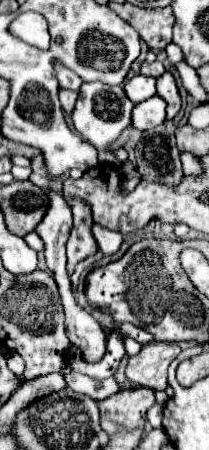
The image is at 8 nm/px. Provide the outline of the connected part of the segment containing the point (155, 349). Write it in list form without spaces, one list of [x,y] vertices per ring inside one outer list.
[[[152,342],[142,348],[138,356],[132,356],[126,368],[130,382],[152,390],[166,390],[166,370],[170,362],[180,354],[178,344]]]

